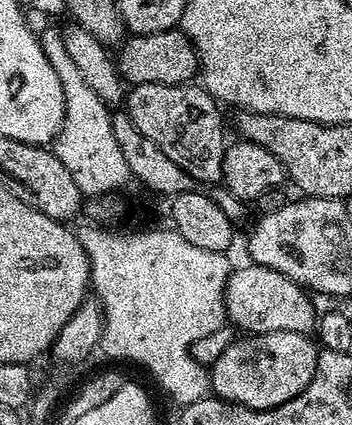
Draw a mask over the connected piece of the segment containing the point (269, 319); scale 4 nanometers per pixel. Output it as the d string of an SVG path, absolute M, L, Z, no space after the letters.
M245 262L242 268L234 267L225 287L225 314L233 328L245 334L264 334L267 332L312 333L315 328L315 313L310 293L291 278L279 274L262 264Z

